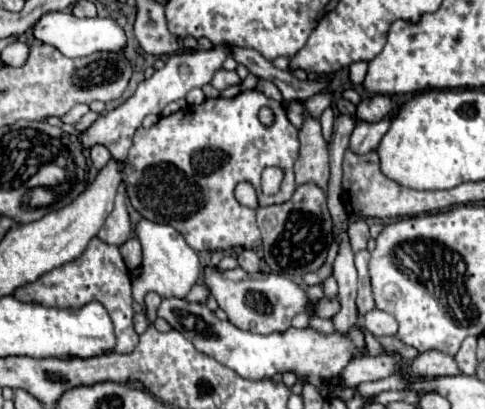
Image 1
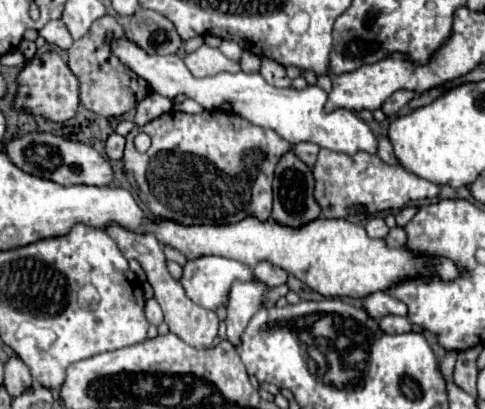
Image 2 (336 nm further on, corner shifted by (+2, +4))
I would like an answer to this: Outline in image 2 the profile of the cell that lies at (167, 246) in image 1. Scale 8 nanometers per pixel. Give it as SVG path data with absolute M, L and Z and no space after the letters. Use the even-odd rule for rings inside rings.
M202 255L184 263L178 281L194 303L206 309L216 309L226 303L234 279L248 281L254 279L254 273L244 263L218 255Z

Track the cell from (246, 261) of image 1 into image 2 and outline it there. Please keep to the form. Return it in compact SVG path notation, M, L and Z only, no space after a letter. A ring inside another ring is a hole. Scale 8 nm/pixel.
M260 261L254 267L254 273L256 273L256 279L264 281L270 287L278 287L278 285L286 283L286 279L288 279L288 273L284 269L280 269L280 267L276 267L276 265L268 263L268 261Z

